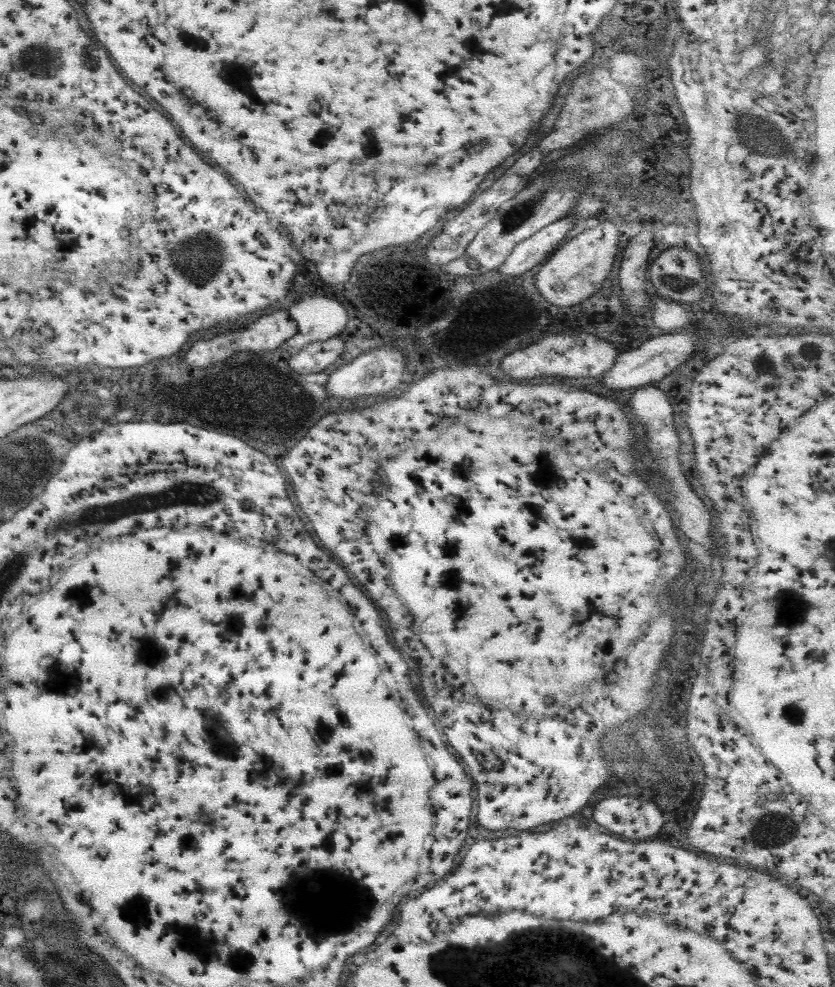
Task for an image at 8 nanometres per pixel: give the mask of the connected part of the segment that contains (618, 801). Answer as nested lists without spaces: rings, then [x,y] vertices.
[[[632,796],[606,798],[598,802],[592,820],[616,834],[624,834],[626,838],[634,840],[652,838],[664,826],[662,812],[656,808],[656,804]]]

